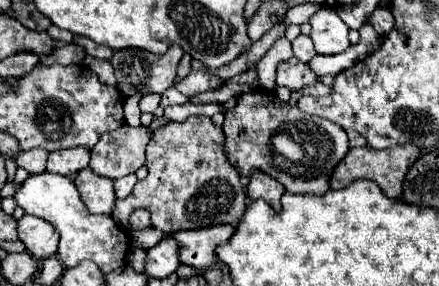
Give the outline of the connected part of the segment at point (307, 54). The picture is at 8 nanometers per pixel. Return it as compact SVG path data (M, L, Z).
M300 34L296 40L292 40L292 50L294 50L294 56L300 62L304 62L304 64L308 64L316 56L312 38L310 36L304 36L304 34Z

